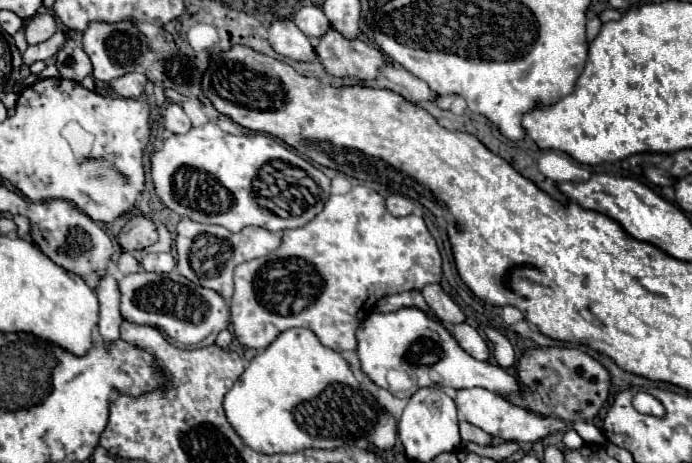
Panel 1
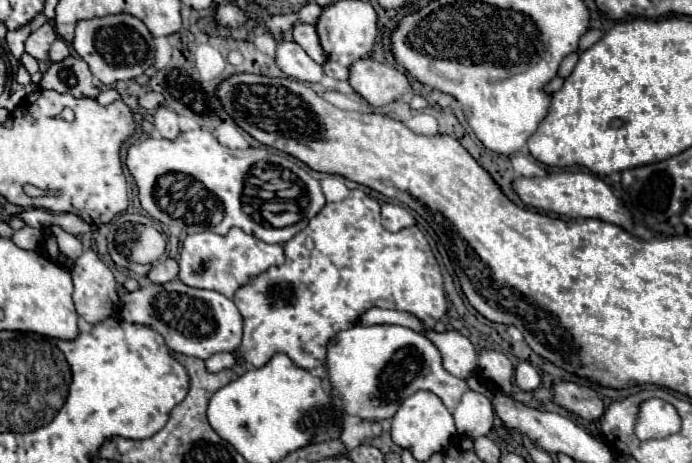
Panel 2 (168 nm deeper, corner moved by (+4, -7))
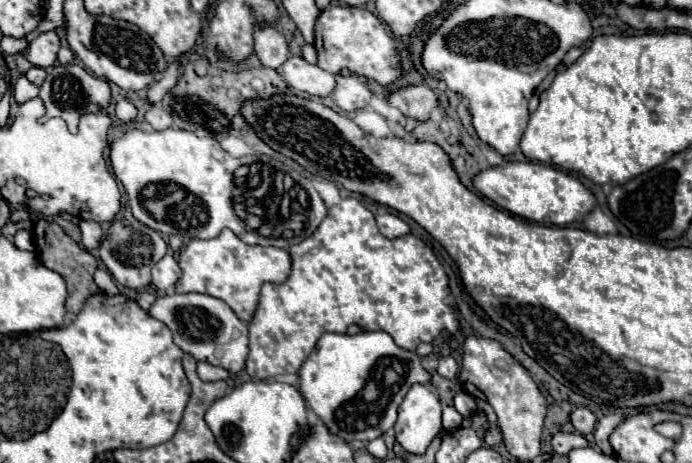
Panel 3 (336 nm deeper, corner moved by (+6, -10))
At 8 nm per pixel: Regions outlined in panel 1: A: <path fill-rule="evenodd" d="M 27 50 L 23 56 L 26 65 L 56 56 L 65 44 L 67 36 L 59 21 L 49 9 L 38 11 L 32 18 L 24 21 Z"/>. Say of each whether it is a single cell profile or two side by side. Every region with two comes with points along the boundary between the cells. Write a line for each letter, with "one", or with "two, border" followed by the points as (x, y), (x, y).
A: two, border (59, 26), (44, 41), (29, 45)

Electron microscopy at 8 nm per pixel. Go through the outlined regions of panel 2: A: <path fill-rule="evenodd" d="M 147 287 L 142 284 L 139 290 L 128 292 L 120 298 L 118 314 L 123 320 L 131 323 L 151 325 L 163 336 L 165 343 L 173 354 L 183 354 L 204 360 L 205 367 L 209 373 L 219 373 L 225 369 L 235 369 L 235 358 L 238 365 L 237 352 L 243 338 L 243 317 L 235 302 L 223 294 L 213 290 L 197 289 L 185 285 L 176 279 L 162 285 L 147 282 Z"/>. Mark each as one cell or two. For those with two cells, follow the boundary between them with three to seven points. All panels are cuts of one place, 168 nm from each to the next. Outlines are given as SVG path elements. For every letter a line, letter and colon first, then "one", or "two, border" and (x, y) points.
A: two, border (234, 354), (226, 351), (215, 352), (204, 360)

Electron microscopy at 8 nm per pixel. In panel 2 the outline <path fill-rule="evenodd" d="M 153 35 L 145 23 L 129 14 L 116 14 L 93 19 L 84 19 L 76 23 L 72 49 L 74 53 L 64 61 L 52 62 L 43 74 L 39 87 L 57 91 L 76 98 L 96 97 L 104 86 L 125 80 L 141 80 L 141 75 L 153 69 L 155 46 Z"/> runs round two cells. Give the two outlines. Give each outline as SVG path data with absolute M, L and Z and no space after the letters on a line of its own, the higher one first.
M116 14L93 19L84 19L76 23L72 49L75 55L87 63L93 76L103 86L125 80L141 80L141 75L153 69L155 46L153 35L145 23L129 14Z
M75 54L67 56L64 61L51 61L48 66L38 88L90 99L96 99L103 91L103 84L93 76L87 63Z

